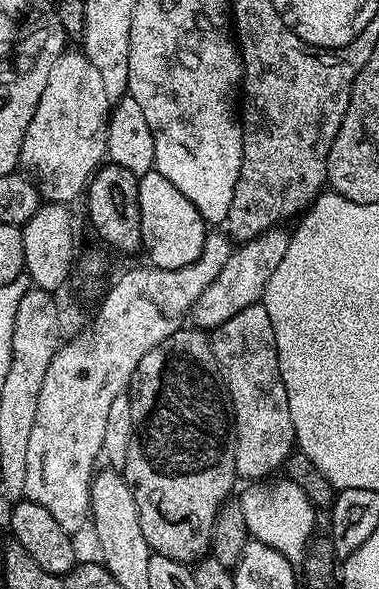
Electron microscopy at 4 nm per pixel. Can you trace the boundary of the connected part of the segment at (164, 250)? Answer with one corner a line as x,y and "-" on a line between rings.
149,170
147,174
138,179
138,191
140,192
140,232
142,233
142,250
147,254
149,265
158,266
161,270
172,268
184,268
198,260
200,252
206,243
208,224
199,214
196,214
196,204
172,184
159,170

